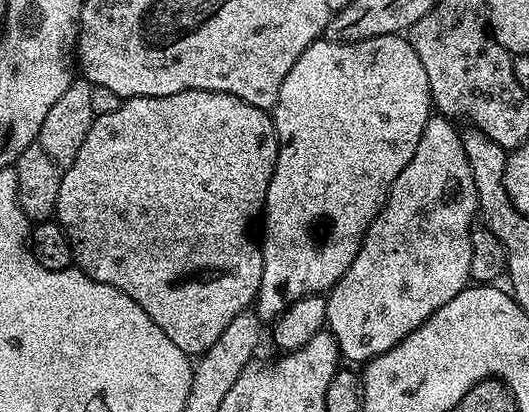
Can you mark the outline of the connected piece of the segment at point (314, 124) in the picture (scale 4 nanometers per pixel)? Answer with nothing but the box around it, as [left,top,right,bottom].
[255,34,431,323]

